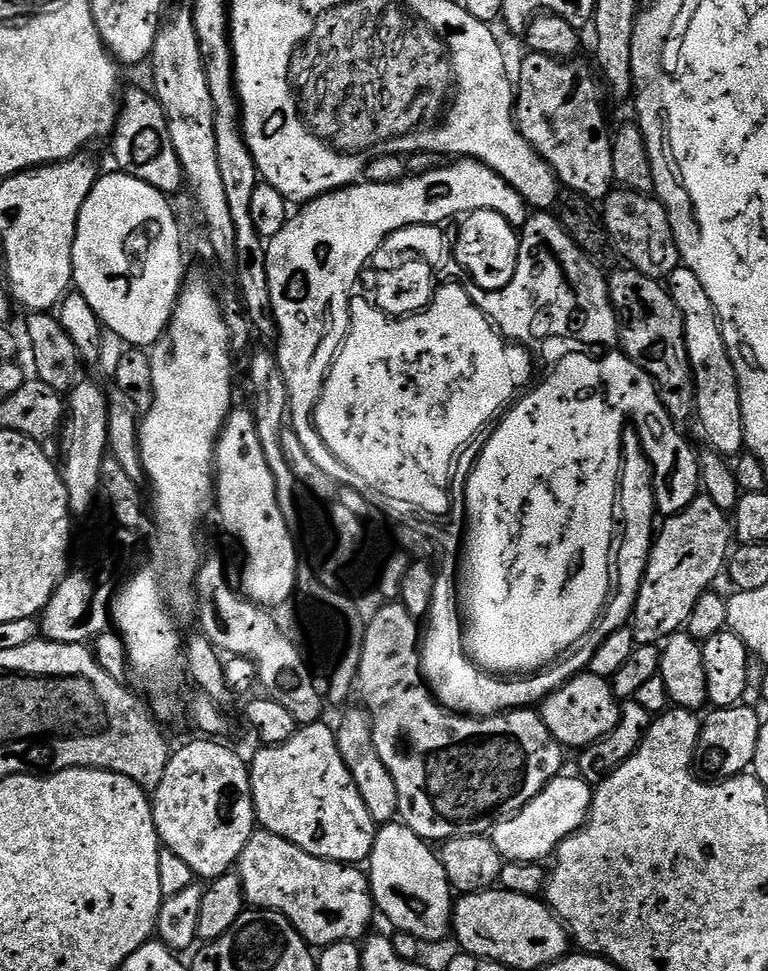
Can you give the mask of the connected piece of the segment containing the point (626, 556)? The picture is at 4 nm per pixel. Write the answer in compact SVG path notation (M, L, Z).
M632 444L632 452L623 452L622 456L622 471L618 489L618 512L622 517L624 541L621 542L620 548L618 544L620 569L617 567L614 572L614 595L609 599L602 613L608 619L608 624L596 636L596 647L602 646L602 642L606 642L606 638L610 638L610 634L625 631L629 627L632 611L638 598L638 590L642 586L642 578L648 565L648 555L652 553L654 525L658 520L654 477L650 471L649 461L645 459L644 447L640 444Z

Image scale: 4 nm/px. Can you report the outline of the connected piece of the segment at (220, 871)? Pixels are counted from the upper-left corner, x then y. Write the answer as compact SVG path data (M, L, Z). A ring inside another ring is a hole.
M196 739L200 740L192 740L169 755L162 782L158 782L150 799L161 845L178 854L190 866L193 877L211 882L237 867L242 850L246 850L246 842L250 842L258 825L246 760L219 739Z

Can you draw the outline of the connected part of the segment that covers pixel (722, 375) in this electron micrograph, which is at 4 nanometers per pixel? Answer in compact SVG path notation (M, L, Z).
M691 266L675 268L666 277L666 287L674 306L678 306L684 319L686 350L688 361L692 364L692 384L696 388L695 423L700 423L700 428L708 439L707 447L713 448L725 458L739 457L745 447L738 374L734 370L734 362L730 362L714 302L710 302L710 294L706 294L698 274L694 274Z

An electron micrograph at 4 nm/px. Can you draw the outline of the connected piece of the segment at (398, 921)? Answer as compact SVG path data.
M403 822L385 824L377 831L372 847L370 883L375 907L393 924L396 932L405 932L421 942L440 940L452 926L454 889L446 878L433 845L423 840Z

